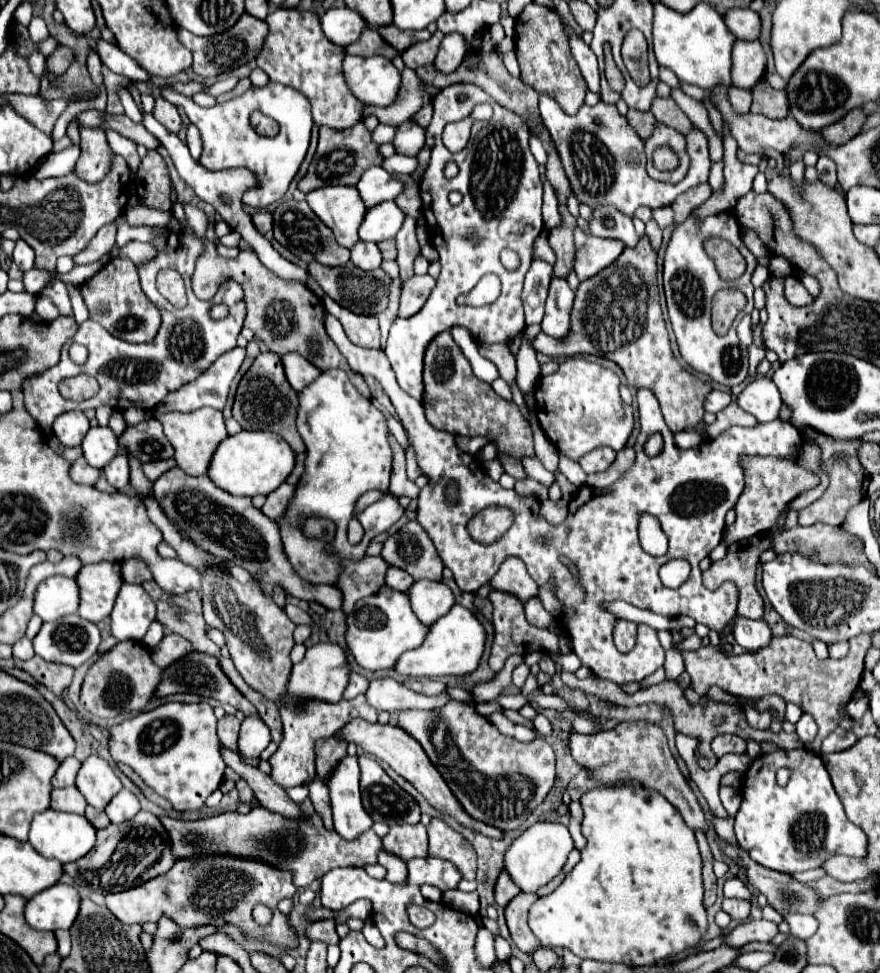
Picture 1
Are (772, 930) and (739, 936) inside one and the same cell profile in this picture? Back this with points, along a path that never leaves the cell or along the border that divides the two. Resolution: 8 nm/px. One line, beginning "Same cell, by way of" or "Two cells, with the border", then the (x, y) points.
Same cell, by way of (751, 926)

